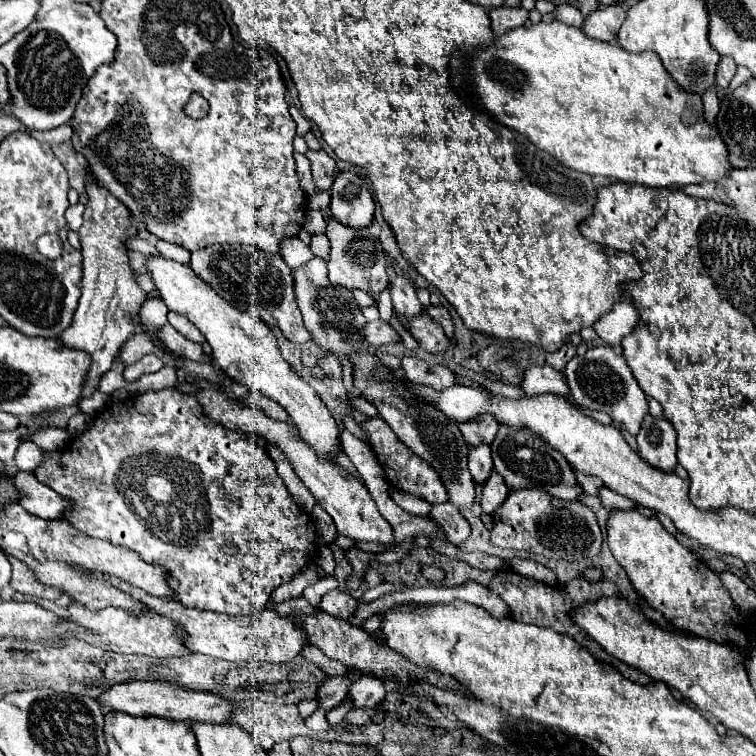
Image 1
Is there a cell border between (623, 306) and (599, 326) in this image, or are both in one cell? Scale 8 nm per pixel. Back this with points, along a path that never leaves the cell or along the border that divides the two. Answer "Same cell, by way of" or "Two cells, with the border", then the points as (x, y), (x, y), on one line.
Same cell, by way of (610, 323)

